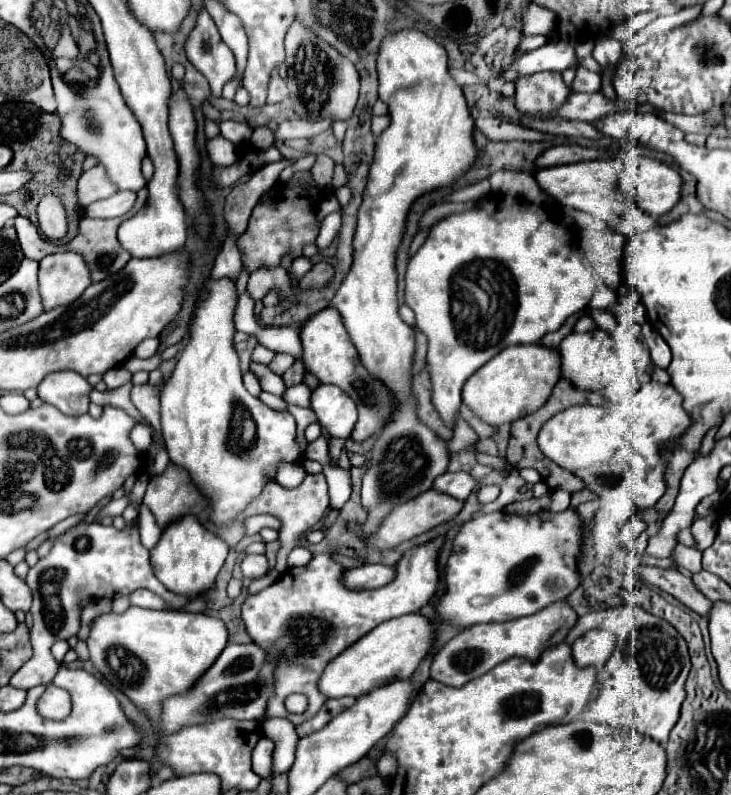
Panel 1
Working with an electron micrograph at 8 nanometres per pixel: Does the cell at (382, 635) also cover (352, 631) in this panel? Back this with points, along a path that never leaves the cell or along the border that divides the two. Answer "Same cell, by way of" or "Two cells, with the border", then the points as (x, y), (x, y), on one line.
Two cells, with the border (320, 675), (324, 667), (334, 657), (337, 657), (344, 649), (353, 645), (366, 633), (378, 627), (380, 623), (402, 615), (419, 612)

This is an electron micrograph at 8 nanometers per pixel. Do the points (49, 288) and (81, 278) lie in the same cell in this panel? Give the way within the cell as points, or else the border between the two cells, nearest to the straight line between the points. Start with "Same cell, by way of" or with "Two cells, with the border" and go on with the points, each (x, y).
Same cell, by way of (65, 284)

